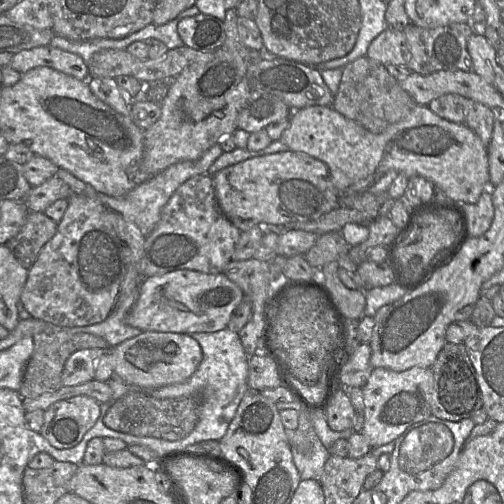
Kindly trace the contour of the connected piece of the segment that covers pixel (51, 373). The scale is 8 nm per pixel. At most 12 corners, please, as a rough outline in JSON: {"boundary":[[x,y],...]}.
{"boundary":[[53,327],[32,336],[18,391],[33,399],[62,387],[64,365],[103,338]]}

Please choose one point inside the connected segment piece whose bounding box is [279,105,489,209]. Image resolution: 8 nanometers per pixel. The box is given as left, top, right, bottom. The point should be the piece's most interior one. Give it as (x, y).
(450, 155)

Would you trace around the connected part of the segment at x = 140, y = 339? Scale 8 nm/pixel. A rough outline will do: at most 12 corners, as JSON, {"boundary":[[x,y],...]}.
{"boundary":[[143,331],[111,349],[114,376],[156,389],[202,360],[185,333]]}

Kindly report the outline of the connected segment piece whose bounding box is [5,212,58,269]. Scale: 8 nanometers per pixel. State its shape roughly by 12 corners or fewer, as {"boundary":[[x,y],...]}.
{"boundary":[[30,212],[5,245],[29,269],[58,224]]}

